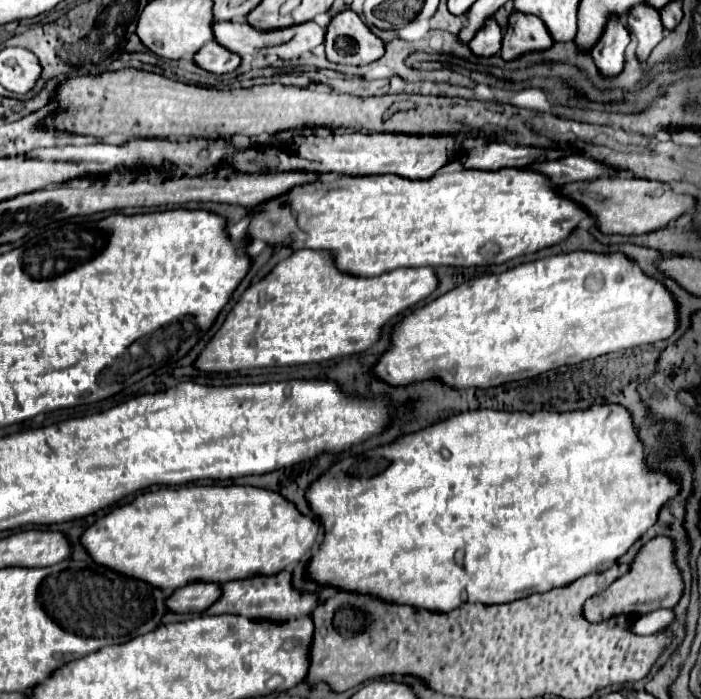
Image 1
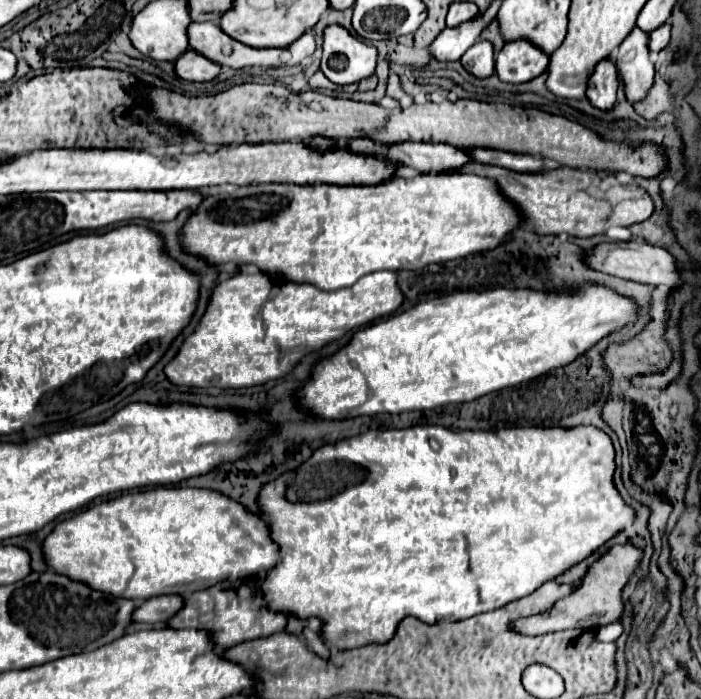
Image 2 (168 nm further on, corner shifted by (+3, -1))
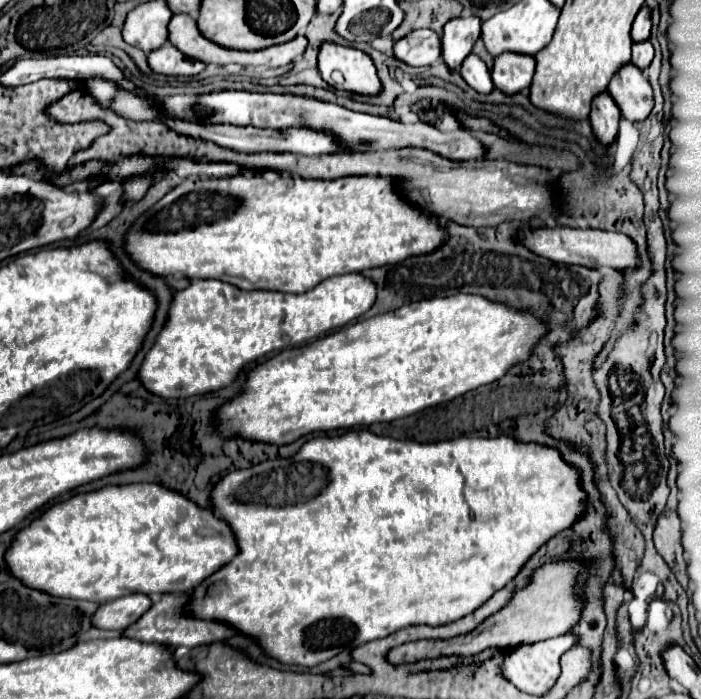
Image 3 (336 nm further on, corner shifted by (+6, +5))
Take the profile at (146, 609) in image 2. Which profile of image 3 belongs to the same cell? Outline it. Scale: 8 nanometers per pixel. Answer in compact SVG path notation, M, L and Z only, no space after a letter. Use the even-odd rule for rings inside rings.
M129 594L119 600L103 604L95 616L93 616L93 626L105 628L105 630L121 630L129 628L151 608L153 600L147 594Z

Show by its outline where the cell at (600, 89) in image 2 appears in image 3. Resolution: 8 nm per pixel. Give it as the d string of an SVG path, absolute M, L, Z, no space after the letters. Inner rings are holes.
M601 92L599 96L595 96L595 100L591 102L589 118L591 118L591 126L593 126L593 132L599 138L599 142L611 144L617 134L617 128L619 128L621 112L609 92Z

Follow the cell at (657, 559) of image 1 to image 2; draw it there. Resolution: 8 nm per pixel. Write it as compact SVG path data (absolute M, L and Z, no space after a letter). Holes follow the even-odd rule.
M632 544L612 546L612 550L608 550L606 554L602 554L586 570L586 574L580 578L580 584L576 586L574 592L570 592L568 596L564 596L564 598L560 598L560 600L554 602L554 608L550 612L516 620L510 628L514 632L518 632L518 634L540 636L540 634L568 630L568 628L592 630L592 628L606 626L610 622L618 622L620 620L620 612L622 612L622 604L620 604L622 588L626 586L630 574L636 570L640 558L642 558L642 552L638 548L634 548Z

